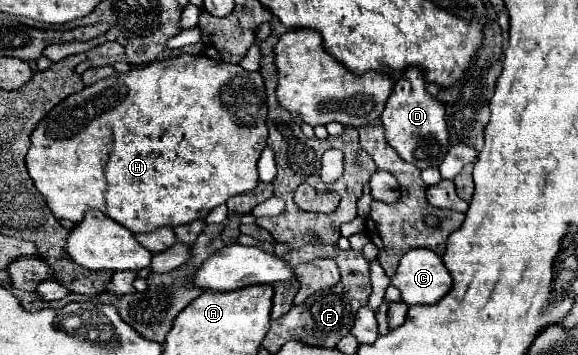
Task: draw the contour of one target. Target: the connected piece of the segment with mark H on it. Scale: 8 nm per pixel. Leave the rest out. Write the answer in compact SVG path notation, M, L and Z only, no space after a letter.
M182 53L178 57L168 57L164 61L152 63L146 69L132 69L128 73L116 73L112 77L106 77L102 81L96 81L94 85L84 87L78 93L68 95L58 107L54 107L32 131L30 139L30 151L26 155L26 167L28 173L36 185L36 189L44 195L50 211L56 219L68 219L74 225L82 221L86 209L98 209L110 219L118 221L132 233L150 233L158 227L176 227L192 223L194 219L204 219L214 207L228 201L232 195L246 193L256 187L258 183L258 169L256 163L260 159L262 149L266 147L268 127L266 127L266 93L264 93L264 81L258 71L246 71L240 65L232 65L220 59L210 59L204 55L190 55Z

